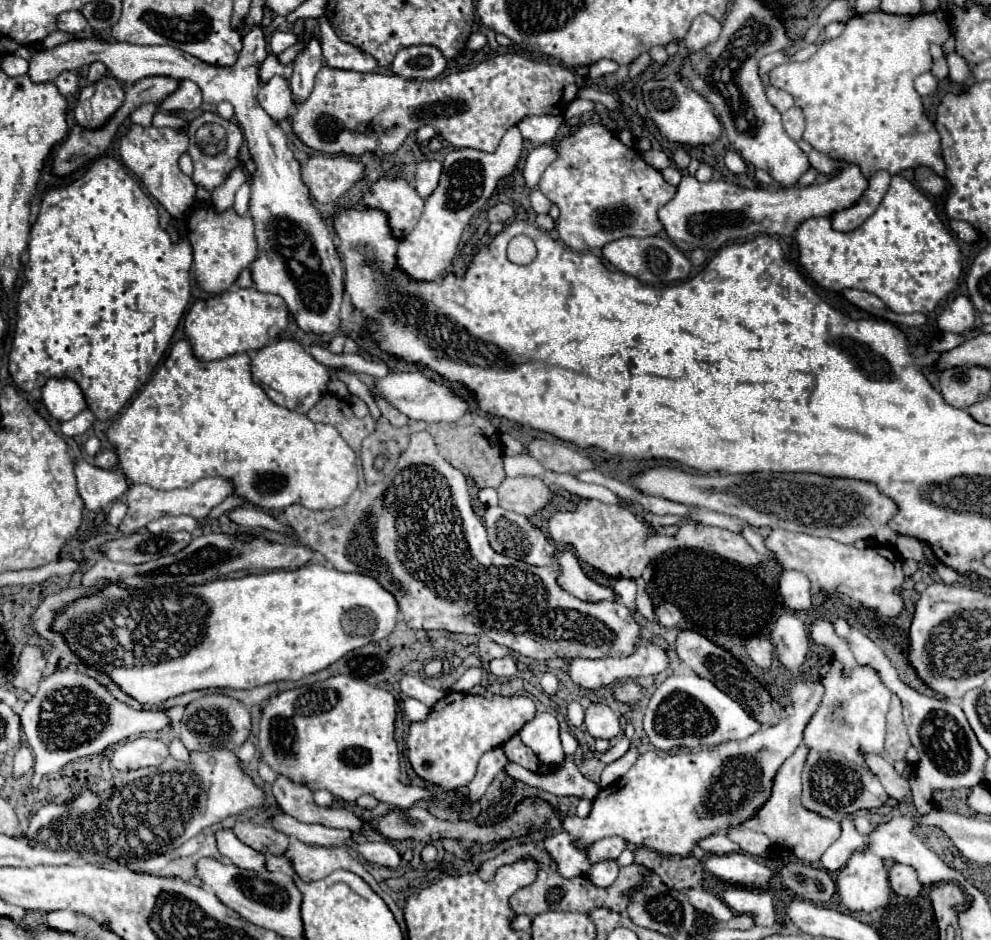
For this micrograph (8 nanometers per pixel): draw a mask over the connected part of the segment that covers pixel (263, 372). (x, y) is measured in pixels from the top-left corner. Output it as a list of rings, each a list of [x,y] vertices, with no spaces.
[[[279,339],[259,349],[253,355],[251,371],[253,381],[263,387],[271,401],[297,413],[307,413],[323,395],[327,395],[327,383],[331,381],[327,367],[315,361],[297,341],[291,339]]]

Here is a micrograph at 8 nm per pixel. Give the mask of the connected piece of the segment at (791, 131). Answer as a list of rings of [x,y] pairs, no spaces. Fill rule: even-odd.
[[[791,107],[783,113],[783,127],[793,141],[799,141],[805,131],[805,117],[799,107]]]

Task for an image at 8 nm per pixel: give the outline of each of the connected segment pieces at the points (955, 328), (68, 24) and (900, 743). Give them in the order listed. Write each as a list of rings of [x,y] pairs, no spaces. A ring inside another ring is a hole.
[[[961,295],[961,297],[955,297],[947,305],[947,309],[939,315],[937,325],[941,331],[951,331],[951,333],[963,335],[973,329],[973,321],[975,321],[975,307],[969,297]]]
[[[67,11],[67,13],[61,13],[61,15],[59,15],[57,27],[59,27],[59,31],[63,31],[63,33],[75,35],[75,33],[81,33],[81,31],[87,29],[87,19],[83,17],[81,11]]]
[[[893,697],[891,709],[887,713],[887,741],[885,749],[891,755],[891,759],[905,759],[905,751],[911,747],[903,715],[901,715],[901,701],[899,697]]]

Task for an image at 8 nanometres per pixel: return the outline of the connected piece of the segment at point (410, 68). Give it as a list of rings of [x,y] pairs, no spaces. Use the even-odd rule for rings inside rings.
[[[433,45],[405,47],[395,55],[391,71],[405,79],[435,79],[447,67],[447,59]]]

